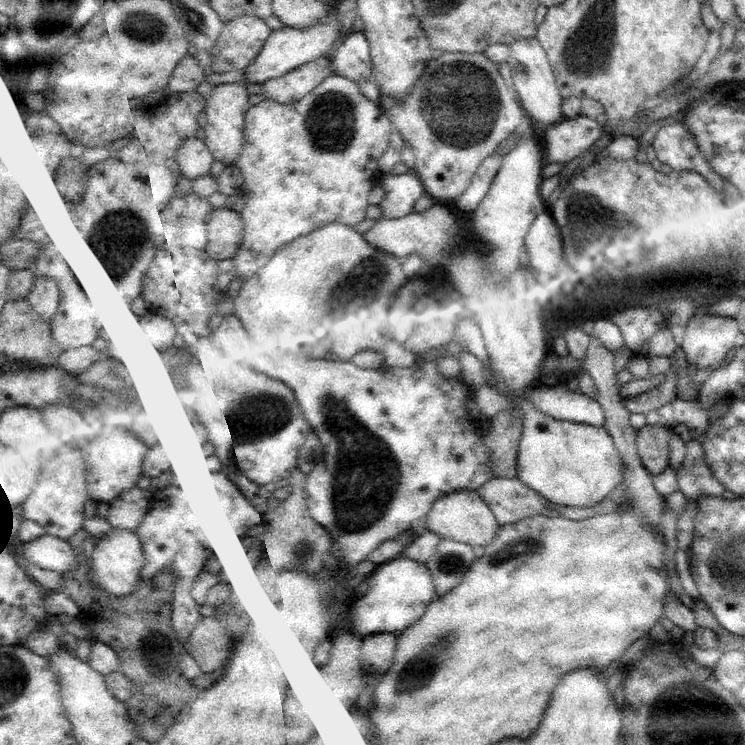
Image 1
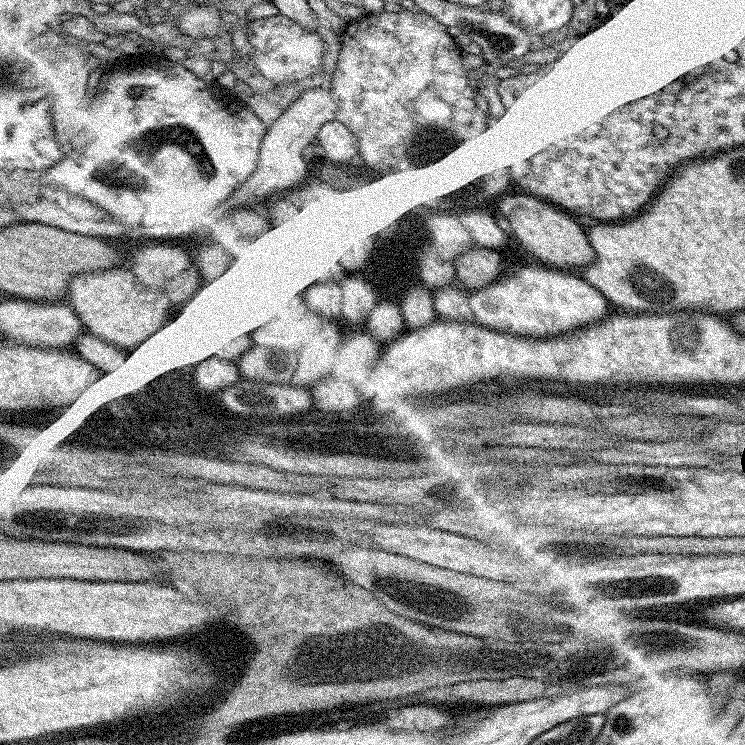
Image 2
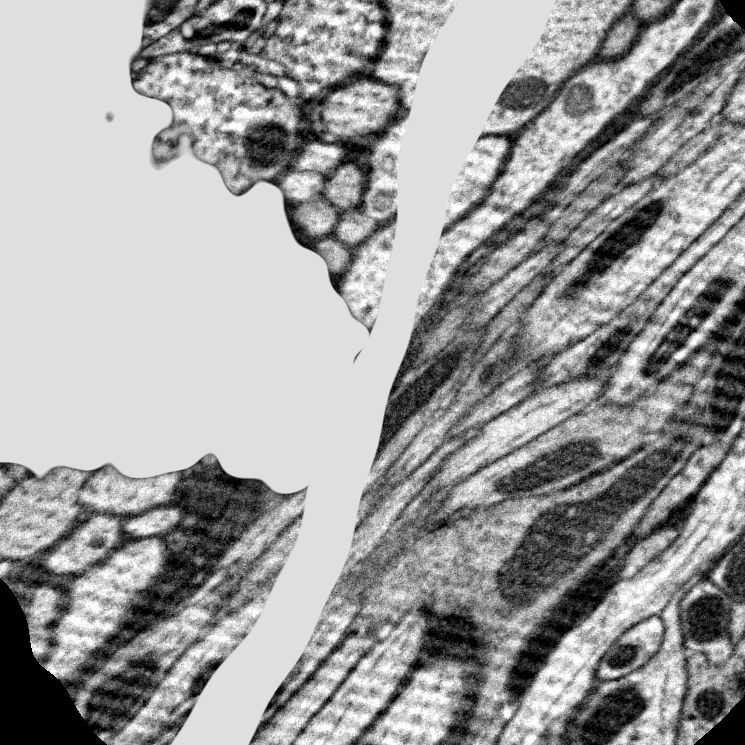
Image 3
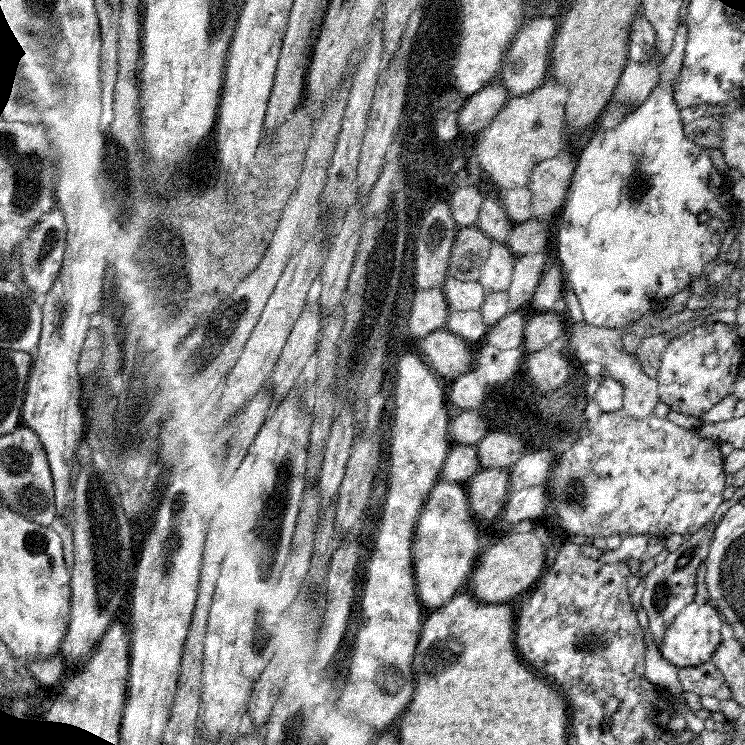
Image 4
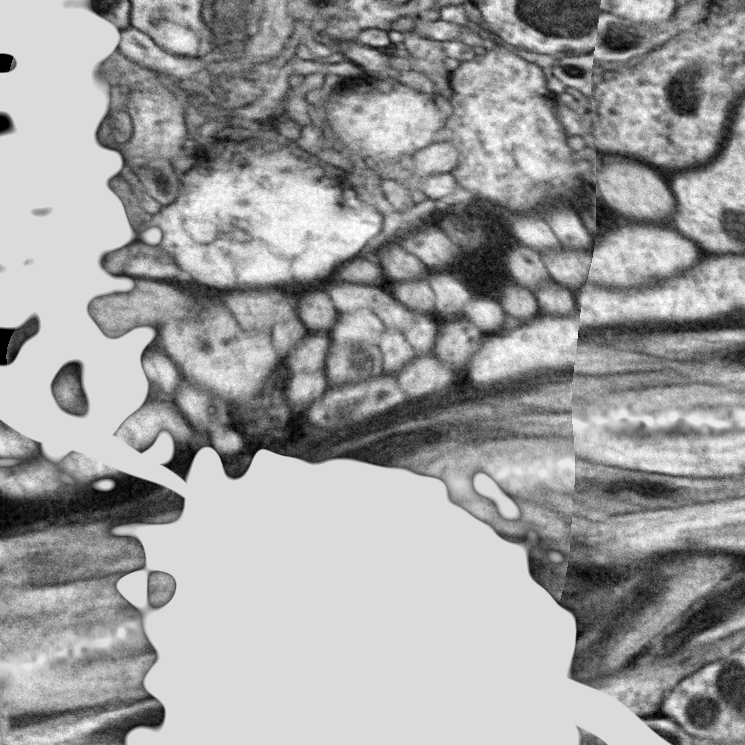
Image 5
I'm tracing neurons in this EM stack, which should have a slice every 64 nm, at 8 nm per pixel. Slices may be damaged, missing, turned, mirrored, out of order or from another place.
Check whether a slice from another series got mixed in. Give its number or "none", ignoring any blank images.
1

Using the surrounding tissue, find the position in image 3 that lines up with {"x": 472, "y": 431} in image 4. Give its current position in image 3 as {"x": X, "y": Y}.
{"x": 324, "y": 247}

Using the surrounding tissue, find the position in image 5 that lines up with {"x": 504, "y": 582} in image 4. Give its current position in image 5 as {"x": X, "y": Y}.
{"x": 652, "y": 195}

